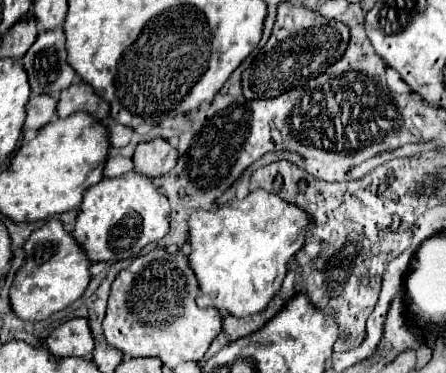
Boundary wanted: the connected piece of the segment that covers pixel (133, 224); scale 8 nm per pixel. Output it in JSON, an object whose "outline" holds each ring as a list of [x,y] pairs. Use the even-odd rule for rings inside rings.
{"outline":[[[127,172],[119,178],[103,178],[85,192],[79,216],[75,220],[73,238],[85,250],[89,262],[119,262],[139,254],[151,242],[161,240],[169,232],[169,200],[157,190],[151,178]]]}

